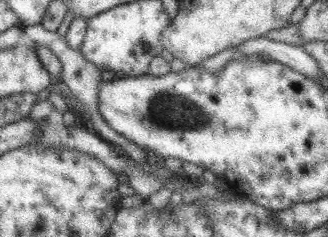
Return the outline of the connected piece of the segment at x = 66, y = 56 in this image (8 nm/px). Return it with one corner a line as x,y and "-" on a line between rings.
41,24
22,26
22,28
25,35
28,35
31,38
31,41
34,41
35,44
44,45
45,47
51,49
53,54
57,55
57,58
59,58
61,64
63,65
63,71
60,73
62,76
61,81
63,81
71,90
71,93
75,96
75,101
81,103
83,109
85,109
85,113
87,113
87,117
89,117
89,122
93,124
95,133
109,142
120,145
131,156
135,164
140,165
143,169
143,164
146,164
147,162
147,153
138,145
129,141
125,136
121,136
119,133
110,128
105,122
105,119
101,116
101,113
99,113
99,104
97,99
100,87
103,83
102,72
99,71
99,68
87,62
87,60
85,60
85,55
81,54
80,50
71,50
71,47
69,47
69,44
67,43
66,36
61,36
57,32
47,31

